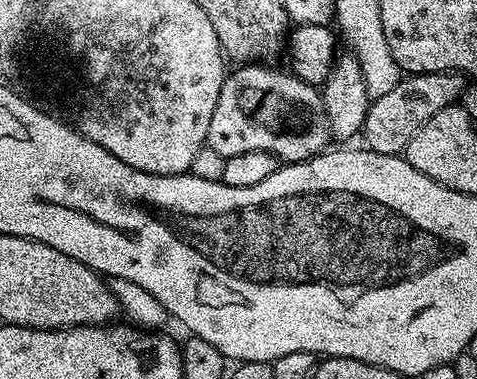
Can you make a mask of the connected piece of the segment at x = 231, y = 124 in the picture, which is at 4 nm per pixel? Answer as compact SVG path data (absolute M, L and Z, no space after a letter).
M243 64L228 73L221 84L221 96L217 96L217 108L213 108L213 120L209 120L207 144L225 160L241 156L241 152L265 152L280 163L307 162L328 149L332 141L329 120L325 116L323 95L316 87L302 82L290 72L282 74L270 70L267 64Z

